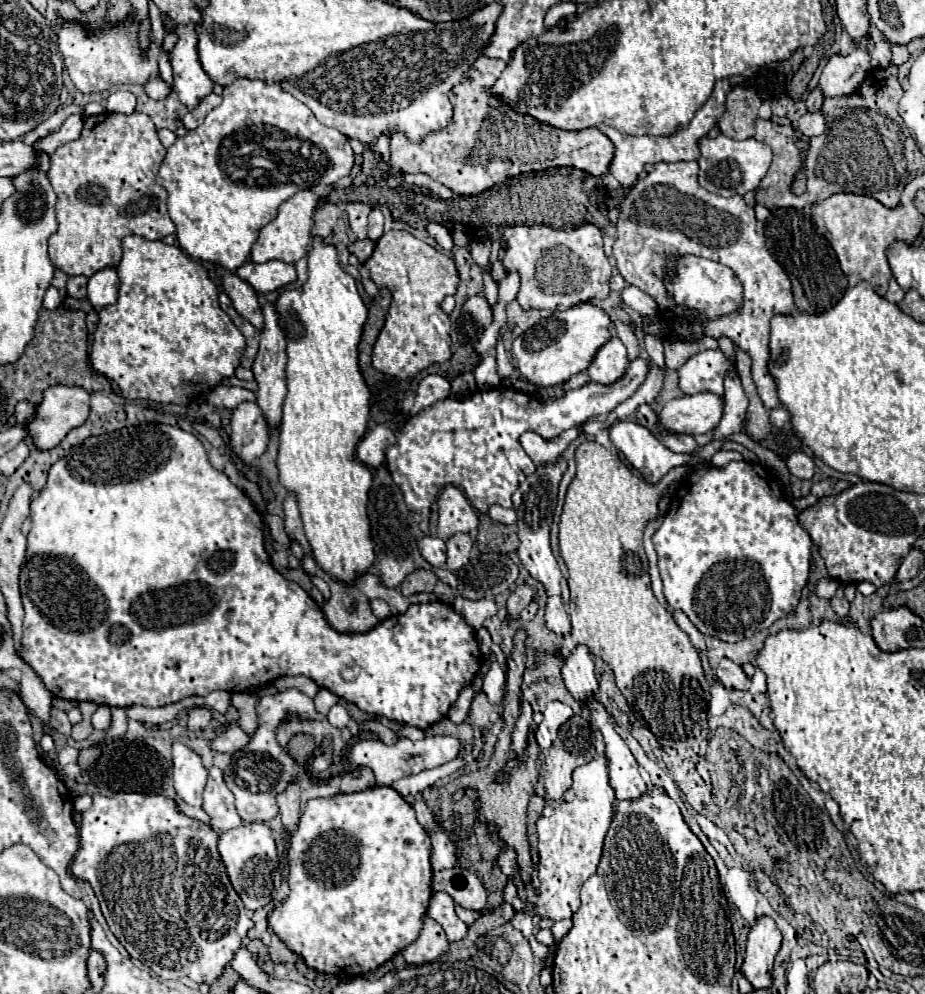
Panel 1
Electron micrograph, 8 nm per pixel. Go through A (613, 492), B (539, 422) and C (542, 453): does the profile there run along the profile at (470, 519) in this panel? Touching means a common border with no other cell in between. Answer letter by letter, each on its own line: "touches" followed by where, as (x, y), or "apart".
A: apart
B: touches (464, 494)
C: apart

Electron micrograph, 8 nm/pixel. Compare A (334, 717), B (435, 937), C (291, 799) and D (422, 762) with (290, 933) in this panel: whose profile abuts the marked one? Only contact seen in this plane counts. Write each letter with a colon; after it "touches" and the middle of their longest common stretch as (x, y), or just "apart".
A: apart
B: touches (417, 936)
C: touches (297, 823)
D: touches (383, 785)

